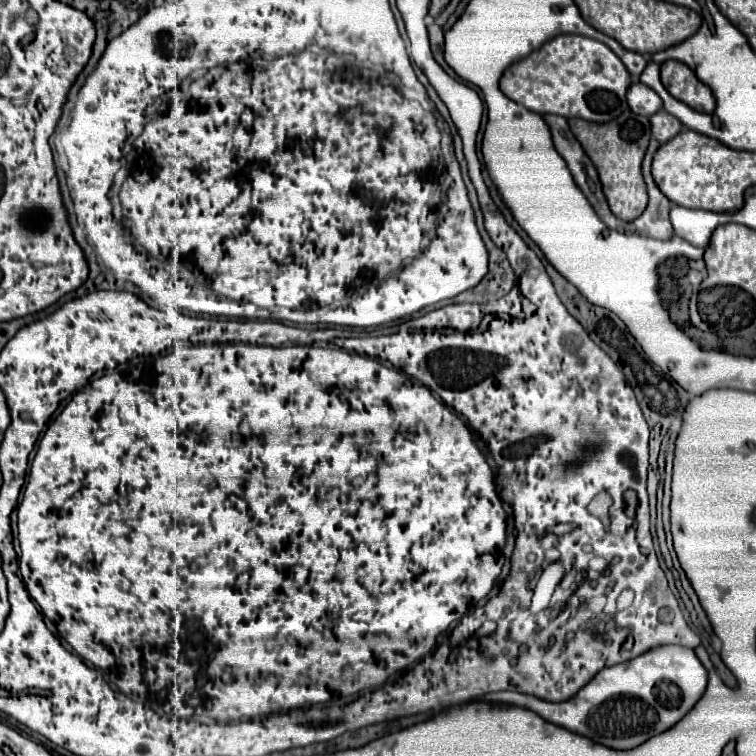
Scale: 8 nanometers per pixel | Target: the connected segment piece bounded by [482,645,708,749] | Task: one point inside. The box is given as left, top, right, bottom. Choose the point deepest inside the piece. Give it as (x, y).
(622, 706)

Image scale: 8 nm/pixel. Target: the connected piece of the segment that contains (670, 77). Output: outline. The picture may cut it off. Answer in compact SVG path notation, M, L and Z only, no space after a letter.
M666 61L662 63L662 83L668 93L682 103L690 105L700 113L714 113L716 99L708 85L704 85L688 65L680 61Z

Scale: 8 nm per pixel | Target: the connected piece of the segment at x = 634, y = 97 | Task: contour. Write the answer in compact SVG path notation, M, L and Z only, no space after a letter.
M634 83L628 89L628 105L636 115L650 117L652 113L658 113L662 109L662 99L656 91L648 89L644 83Z

